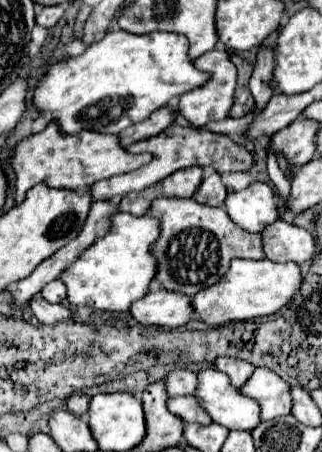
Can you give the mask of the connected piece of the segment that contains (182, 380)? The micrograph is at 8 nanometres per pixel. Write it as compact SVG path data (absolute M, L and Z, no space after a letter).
M174 369L164 377L166 391L170 397L174 395L192 395L196 389L196 373L190 369Z

